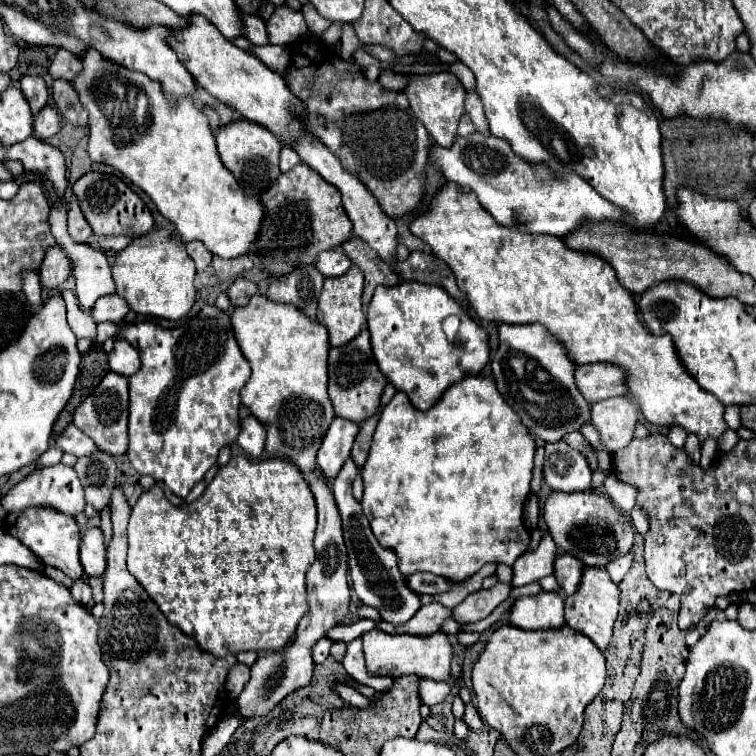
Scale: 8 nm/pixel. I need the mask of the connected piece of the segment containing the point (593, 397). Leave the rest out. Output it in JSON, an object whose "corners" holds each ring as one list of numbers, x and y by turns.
{"corners":[[585,364,575,368,575,384,589,404,623,396,625,374,611,364]]}

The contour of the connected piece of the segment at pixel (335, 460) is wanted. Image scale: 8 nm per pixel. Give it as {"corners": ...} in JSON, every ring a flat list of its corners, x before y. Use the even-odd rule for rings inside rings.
{"corners":[[335,416,317,452,317,466,323,472,323,476,333,480,339,474,341,466,351,454,351,446,357,432,359,432,357,424,351,424,351,420,343,420]]}

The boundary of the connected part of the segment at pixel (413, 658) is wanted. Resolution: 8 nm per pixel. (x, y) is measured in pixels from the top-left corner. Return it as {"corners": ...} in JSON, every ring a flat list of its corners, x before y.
{"corners":[[369,630,363,634,363,652,365,652,365,666,371,676,391,676,399,678,405,674,415,674,419,678,431,678,431,680,451,680,455,684,455,678,451,676,451,644,449,638,439,630,431,634,429,638,413,636,413,634,387,634,381,630]]}

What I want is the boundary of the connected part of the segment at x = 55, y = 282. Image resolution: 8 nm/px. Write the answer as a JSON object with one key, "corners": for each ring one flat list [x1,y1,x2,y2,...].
{"corners":[[55,244,53,248,47,250,45,260,39,270,39,280,43,288,57,288,65,278,71,274,71,264,65,256,65,252]]}

